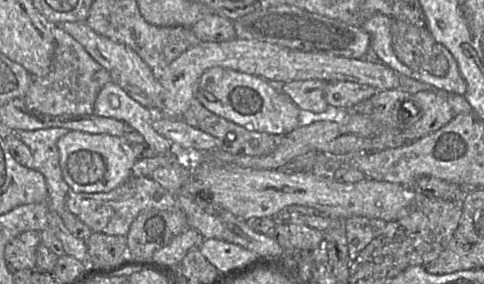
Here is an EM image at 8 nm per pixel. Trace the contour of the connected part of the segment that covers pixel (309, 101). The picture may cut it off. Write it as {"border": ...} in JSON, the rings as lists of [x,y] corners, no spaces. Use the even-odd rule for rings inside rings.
{"border":[[[310,79],[289,81],[277,86],[279,86],[279,89],[291,98],[301,110],[321,113],[328,106],[324,96],[327,83],[327,81],[321,79]]]}

